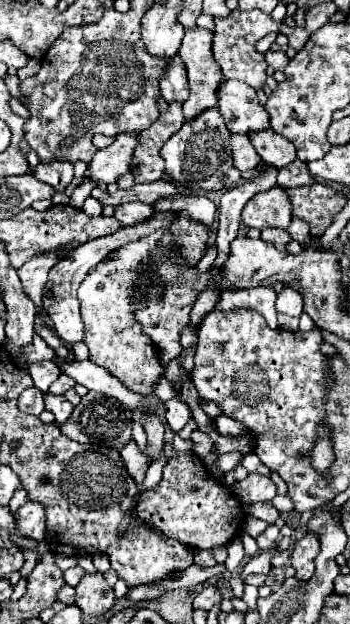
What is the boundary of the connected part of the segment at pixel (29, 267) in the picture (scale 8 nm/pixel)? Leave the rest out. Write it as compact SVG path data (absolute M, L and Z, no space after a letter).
M57 250L55 254L37 254L29 262L25 262L17 272L23 284L23 292L35 302L35 306L41 306L41 292L43 284L47 282L47 272L65 256L63 250Z

